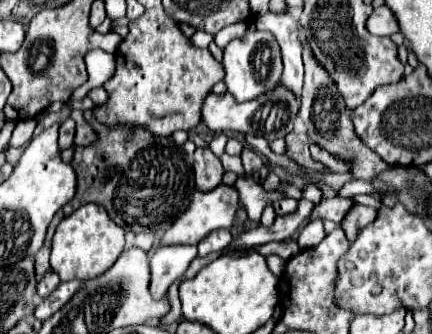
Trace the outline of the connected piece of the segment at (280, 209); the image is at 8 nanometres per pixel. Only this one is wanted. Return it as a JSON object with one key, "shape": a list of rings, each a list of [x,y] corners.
{"shape":[[[282,198],[282,200],[274,202],[274,210],[276,210],[278,216],[282,216],[282,214],[290,214],[292,210],[296,210],[296,206],[298,206],[298,202],[296,202],[294,198]]]}

